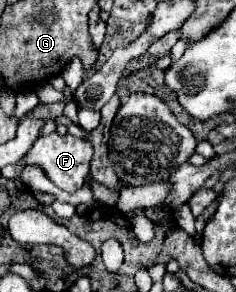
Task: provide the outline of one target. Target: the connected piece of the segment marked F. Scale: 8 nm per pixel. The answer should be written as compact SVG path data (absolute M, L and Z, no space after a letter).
M52 132L50 136L38 138L36 144L32 146L32 150L28 152L28 156L24 160L20 160L20 164L38 164L58 188L62 188L66 192L76 192L82 188L84 178L88 176L90 160L92 160L92 146L86 140L74 138L70 134L60 136L60 134Z

